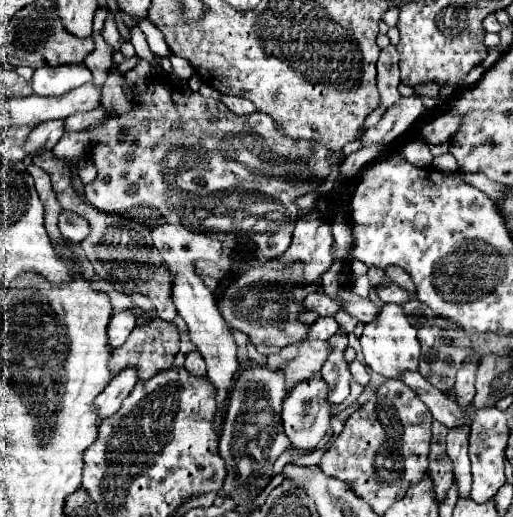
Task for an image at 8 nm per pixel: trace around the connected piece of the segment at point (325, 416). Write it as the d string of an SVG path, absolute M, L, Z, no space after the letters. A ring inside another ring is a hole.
M314 374L306 382L298 382L298 386L294 386L294 390L290 390L288 396L284 398L282 426L284 426L284 432L288 434L294 448L314 450L328 436L332 408L334 408L334 404L326 400L328 392L330 392L330 388L326 386L326 382L322 382L322 376Z

